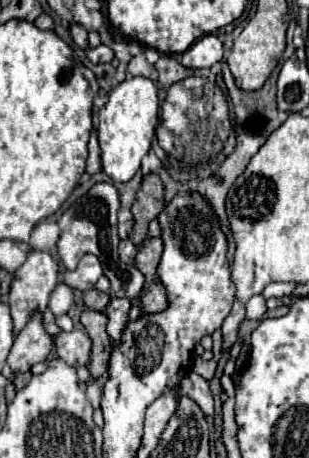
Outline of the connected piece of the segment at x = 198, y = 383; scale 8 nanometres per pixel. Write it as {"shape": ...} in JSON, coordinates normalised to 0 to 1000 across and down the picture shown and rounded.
{"shape":[[[618,812],[579,843],[579,865],[605,865],[644,882],[644,891],[670,904],[689,908],[689,865],[676,852],[676,838],[663,825],[650,825],[638,812]]]}

